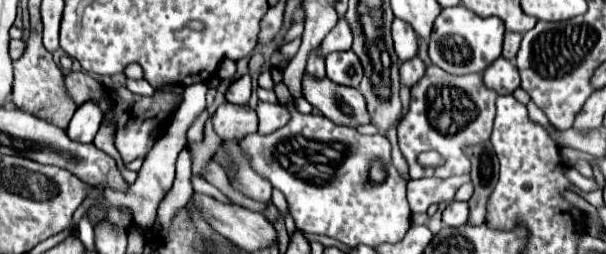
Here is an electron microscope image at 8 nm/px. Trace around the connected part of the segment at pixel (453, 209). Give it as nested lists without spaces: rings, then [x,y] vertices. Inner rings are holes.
[[[452,202],[442,212],[442,222],[448,226],[462,226],[468,222],[468,202]]]

